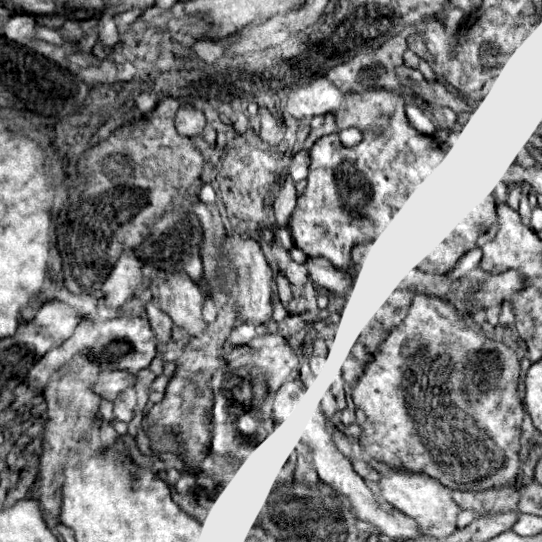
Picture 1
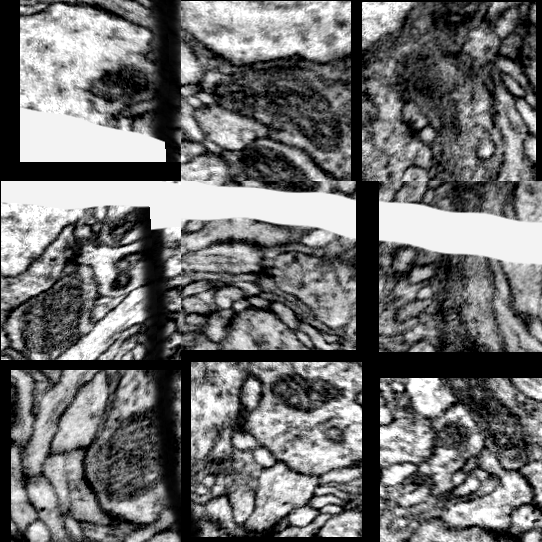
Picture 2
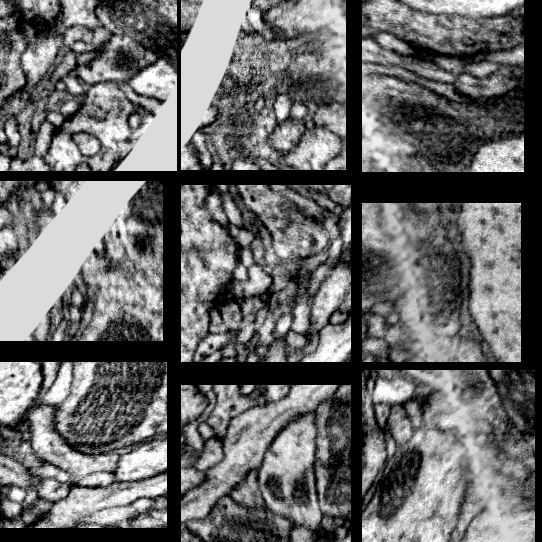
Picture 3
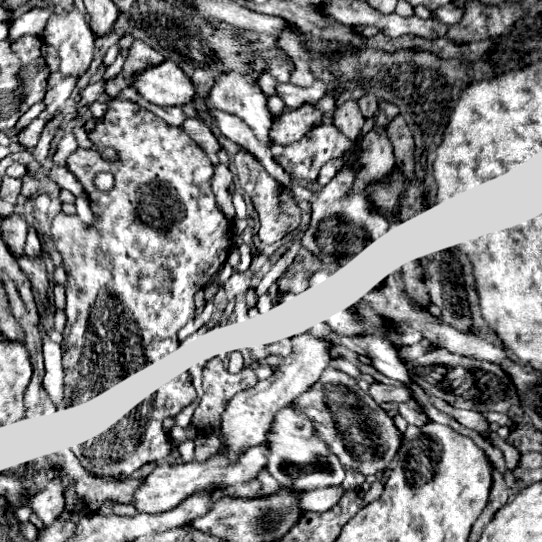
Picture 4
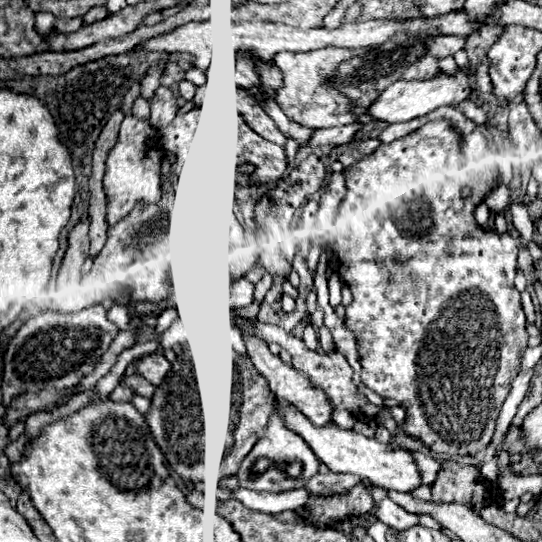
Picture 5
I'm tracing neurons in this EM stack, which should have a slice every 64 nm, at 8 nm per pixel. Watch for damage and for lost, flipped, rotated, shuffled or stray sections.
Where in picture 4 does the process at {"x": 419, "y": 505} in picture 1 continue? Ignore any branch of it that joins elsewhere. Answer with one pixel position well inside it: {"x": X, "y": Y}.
{"x": 168, "y": 484}

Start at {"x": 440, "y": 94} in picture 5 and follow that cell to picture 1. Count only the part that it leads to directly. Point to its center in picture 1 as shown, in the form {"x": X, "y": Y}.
{"x": 320, "y": 98}

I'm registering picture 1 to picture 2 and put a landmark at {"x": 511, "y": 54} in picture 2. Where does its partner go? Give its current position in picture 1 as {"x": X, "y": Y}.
{"x": 83, "y": 29}

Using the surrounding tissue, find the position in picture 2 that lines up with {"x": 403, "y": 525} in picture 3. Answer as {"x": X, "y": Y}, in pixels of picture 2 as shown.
{"x": 80, "y": 59}

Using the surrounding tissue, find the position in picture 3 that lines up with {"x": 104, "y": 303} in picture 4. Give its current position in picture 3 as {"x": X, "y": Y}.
{"x": 115, "y": 312}

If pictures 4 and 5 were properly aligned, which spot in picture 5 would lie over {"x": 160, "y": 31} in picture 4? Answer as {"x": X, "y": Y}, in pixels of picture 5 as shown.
{"x": 402, "y": 56}

